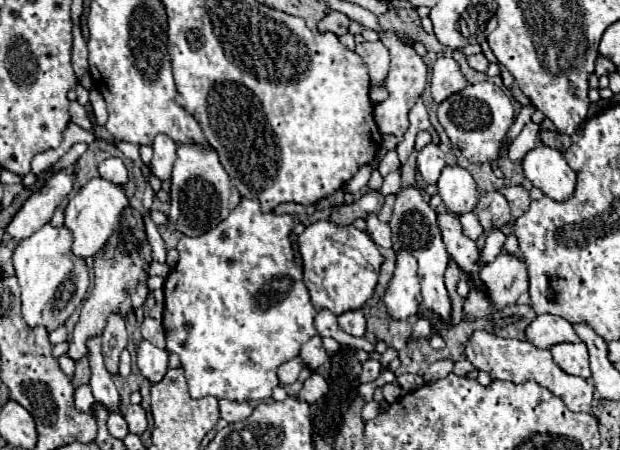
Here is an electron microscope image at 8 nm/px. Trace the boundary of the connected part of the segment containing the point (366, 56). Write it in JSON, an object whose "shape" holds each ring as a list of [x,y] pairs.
{"shape":[[[376,41],[376,43],[358,43],[356,53],[366,61],[368,71],[370,71],[370,83],[384,83],[388,69],[390,69],[390,53],[388,49]]]}

